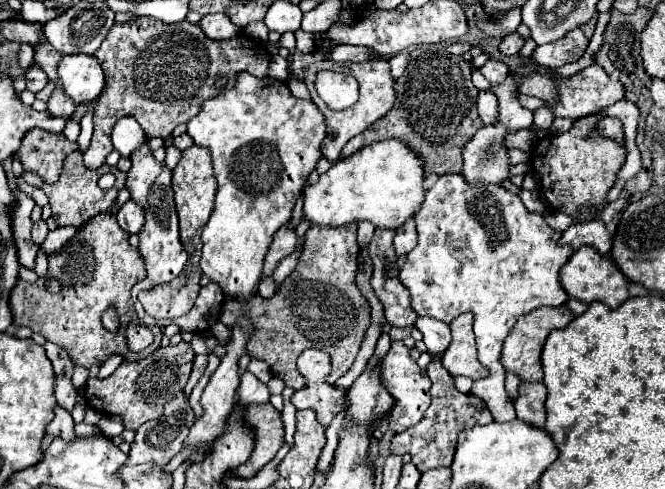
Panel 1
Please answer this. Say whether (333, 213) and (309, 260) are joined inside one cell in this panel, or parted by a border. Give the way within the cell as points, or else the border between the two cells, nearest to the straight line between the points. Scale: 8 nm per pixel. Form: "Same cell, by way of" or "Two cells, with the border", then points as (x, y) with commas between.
Two cells, with the border (311, 226), (321, 225), (326, 227), (341, 227), (342, 225), (347, 225), (348, 223), (357, 222)

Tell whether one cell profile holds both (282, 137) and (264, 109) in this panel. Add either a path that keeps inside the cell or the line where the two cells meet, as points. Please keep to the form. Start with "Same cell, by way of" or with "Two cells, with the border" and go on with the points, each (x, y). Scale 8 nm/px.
Same cell, by way of (275, 137)

